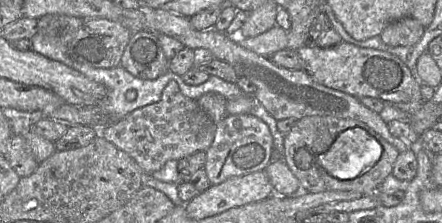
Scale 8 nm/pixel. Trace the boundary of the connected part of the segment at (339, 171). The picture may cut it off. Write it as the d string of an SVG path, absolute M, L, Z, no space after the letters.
M355 127L342 132L331 147L318 156L318 162L331 176L351 180L371 169L382 155L376 139Z

